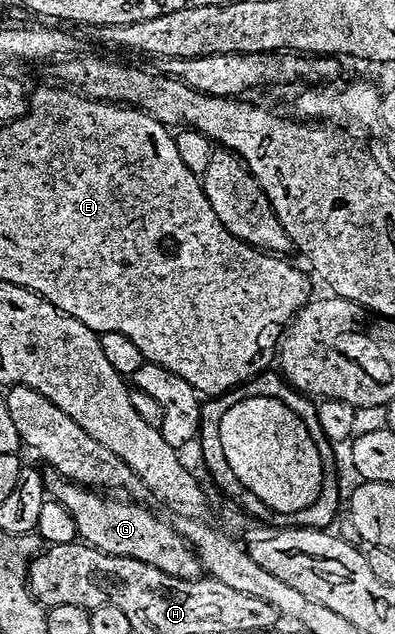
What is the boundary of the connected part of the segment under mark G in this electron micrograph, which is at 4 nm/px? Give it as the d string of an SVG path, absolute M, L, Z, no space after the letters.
M52 469L43 471L43 484L47 486L50 498L73 513L73 521L79 530L78 538L87 546L95 547L101 553L145 561L145 565L153 565L173 577L179 577L179 547L188 543L175 532L170 522L162 523L153 512L146 511L147 507L142 502L127 497L102 499L104 496L98 490L79 486Z

